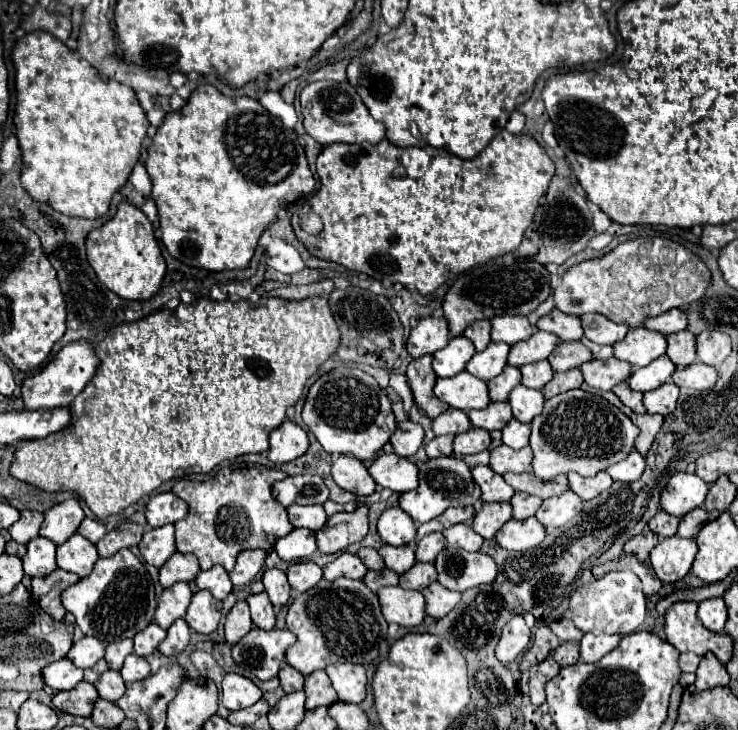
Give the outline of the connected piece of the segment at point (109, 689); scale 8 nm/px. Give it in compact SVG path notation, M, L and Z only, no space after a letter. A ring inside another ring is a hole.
M117 670L103 672L93 684L95 684L97 692L99 692L99 698L109 700L109 702L119 700L125 694L125 690L127 690L125 682L123 682L123 678L121 678L121 674Z

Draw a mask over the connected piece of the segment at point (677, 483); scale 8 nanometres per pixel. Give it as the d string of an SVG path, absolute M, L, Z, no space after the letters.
M675 472L661 490L661 506L665 512L681 518L687 514L687 510L703 504L707 490L709 484L703 482L697 474Z

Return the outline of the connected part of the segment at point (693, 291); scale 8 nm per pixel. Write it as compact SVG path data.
M635 238L619 244L601 258L569 268L561 284L553 290L553 298L555 308L565 314L583 316L597 312L619 324L639 326L645 318L699 300L709 280L707 266L681 244L667 238Z

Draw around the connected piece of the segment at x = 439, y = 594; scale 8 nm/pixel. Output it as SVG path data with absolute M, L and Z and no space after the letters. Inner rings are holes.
M439 582L425 586L425 590L421 590L421 592L425 596L425 612L433 618L443 618L443 614L447 614L461 600L459 592L451 592L445 586L441 586Z

